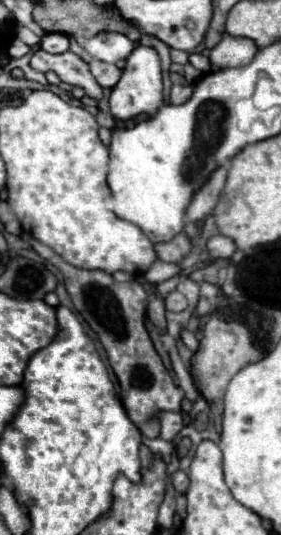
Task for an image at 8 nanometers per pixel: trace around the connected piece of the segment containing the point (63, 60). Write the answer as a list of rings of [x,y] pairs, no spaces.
[[[38,49],[32,55],[30,67],[40,71],[40,73],[54,71],[60,77],[60,81],[64,81],[68,85],[82,87],[86,91],[86,95],[92,99],[102,99],[102,87],[92,77],[90,67],[72,51],[60,53],[60,55],[50,55],[50,53]]]

